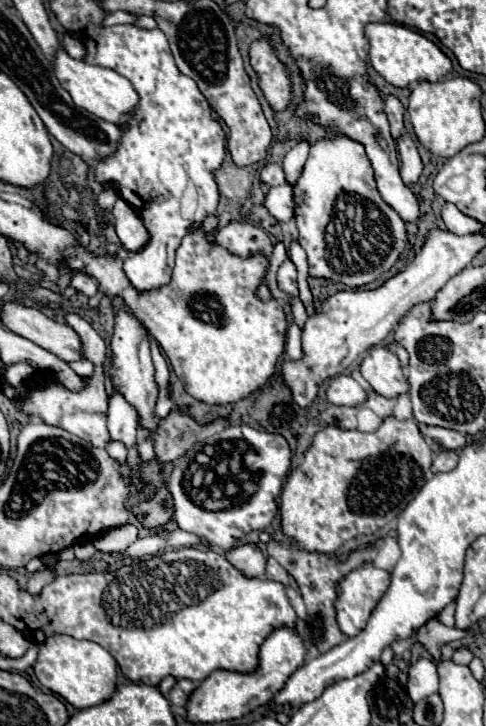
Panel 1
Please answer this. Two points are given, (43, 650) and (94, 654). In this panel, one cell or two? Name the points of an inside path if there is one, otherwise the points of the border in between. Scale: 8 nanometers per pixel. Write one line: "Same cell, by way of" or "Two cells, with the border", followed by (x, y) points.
Same cell, by way of (53, 648), (85, 661)

